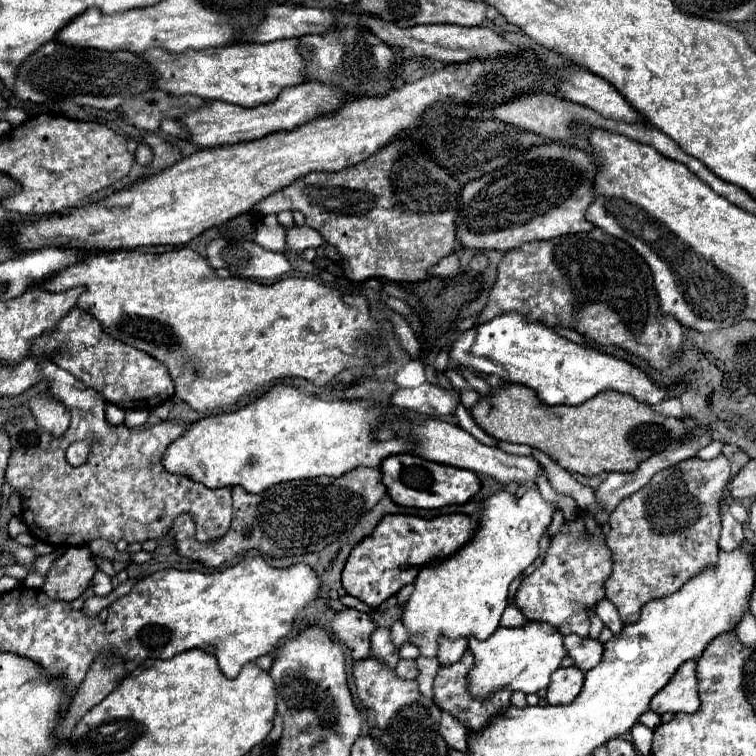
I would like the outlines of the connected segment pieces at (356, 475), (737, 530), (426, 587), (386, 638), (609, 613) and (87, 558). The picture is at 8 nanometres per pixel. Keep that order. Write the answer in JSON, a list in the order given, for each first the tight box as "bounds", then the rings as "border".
[{"bounds":[172,467,402,587],"border":[[[358,467],[336,479],[316,477],[316,479],[288,481],[270,487],[268,491],[262,491],[258,495],[250,495],[242,487],[232,487],[234,519],[232,519],[230,533],[224,535],[224,539],[220,541],[200,543],[196,539],[193,517],[190,513],[182,513],[172,523],[174,547],[180,555],[200,561],[206,567],[220,567],[222,563],[232,561],[234,555],[246,553],[250,549],[258,549],[274,559],[318,553],[324,549],[324,553],[328,551],[328,563],[324,567],[324,575],[328,577],[328,581],[324,585],[340,587],[340,573],[352,547],[360,543],[378,525],[384,513],[386,515],[402,513],[402,507],[398,507],[386,495],[386,487],[378,479],[380,479],[380,471],[372,467]]]},{"bounds":[720,501,746,551],"border":[[[722,501],[722,505],[720,505],[720,515],[722,515],[720,549],[722,549],[722,551],[734,551],[736,547],[740,547],[740,545],[746,541],[744,525],[730,515],[726,501]]]},{"bounds":[402,489,558,657],"border":[[[500,489],[498,493],[490,495],[482,503],[482,511],[478,517],[476,537],[472,543],[466,543],[456,553],[446,557],[440,563],[428,563],[416,577],[416,589],[404,605],[402,623],[408,631],[412,631],[410,641],[418,645],[420,655],[436,657],[438,651],[438,637],[446,635],[450,639],[470,637],[476,635],[478,639],[488,639],[500,625],[500,617],[508,607],[508,587],[516,575],[520,575],[530,563],[536,561],[540,553],[540,537],[552,523],[552,515],[558,509],[556,503],[544,501],[538,489],[528,489],[522,497],[514,497],[512,493]]]},{"bounds":[372,627,400,667],"border":[[[378,627],[372,633],[372,657],[378,657],[388,667],[396,667],[400,655],[398,655],[398,647],[390,639],[390,629]]]},{"bounds":[594,599,624,635],"border":[[[608,599],[598,601],[598,603],[596,603],[596,607],[594,607],[594,611],[596,611],[596,615],[604,621],[604,625],[606,625],[606,627],[610,627],[610,631],[612,631],[614,635],[622,631],[624,623],[622,623],[622,619],[620,619],[620,615],[618,615],[616,607],[614,607]]]},{"bounds":[42,547,96,601],"border":[[[70,547],[48,569],[42,591],[52,601],[74,601],[86,591],[94,573],[96,565],[88,547]]]}]

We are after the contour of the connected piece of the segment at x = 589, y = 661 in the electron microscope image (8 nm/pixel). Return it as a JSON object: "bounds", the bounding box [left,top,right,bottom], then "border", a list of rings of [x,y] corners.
{"bounds":[564,635,604,671],"border":[[[568,635],[564,639],[564,645],[568,647],[568,655],[576,661],[576,665],[582,671],[596,667],[602,659],[602,653],[604,653],[604,645],[598,639],[590,639],[590,637]]]}

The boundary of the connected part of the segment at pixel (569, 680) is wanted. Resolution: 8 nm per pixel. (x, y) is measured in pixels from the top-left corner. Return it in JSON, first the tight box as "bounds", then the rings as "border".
{"bounds":[548,667,584,705],"border":[[[560,667],[548,685],[548,703],[566,705],[576,699],[584,683],[584,673],[578,667]]]}

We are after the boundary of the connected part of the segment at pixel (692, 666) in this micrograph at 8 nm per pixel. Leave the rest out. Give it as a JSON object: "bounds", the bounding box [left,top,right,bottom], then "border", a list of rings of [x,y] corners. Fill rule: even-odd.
{"bounds":[650,661,700,715],"border":[[[696,661],[682,663],[670,683],[654,695],[650,709],[658,715],[662,713],[694,713],[700,705],[696,689]]]}

